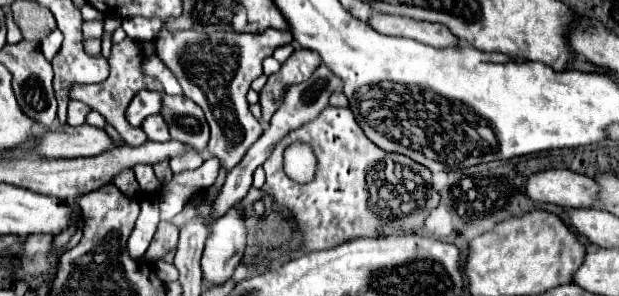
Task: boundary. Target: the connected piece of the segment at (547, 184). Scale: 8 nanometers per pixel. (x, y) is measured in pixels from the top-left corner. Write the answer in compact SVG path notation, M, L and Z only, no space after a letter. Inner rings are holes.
M568 168L536 172L526 180L526 196L564 208L594 208L598 186L592 178Z

